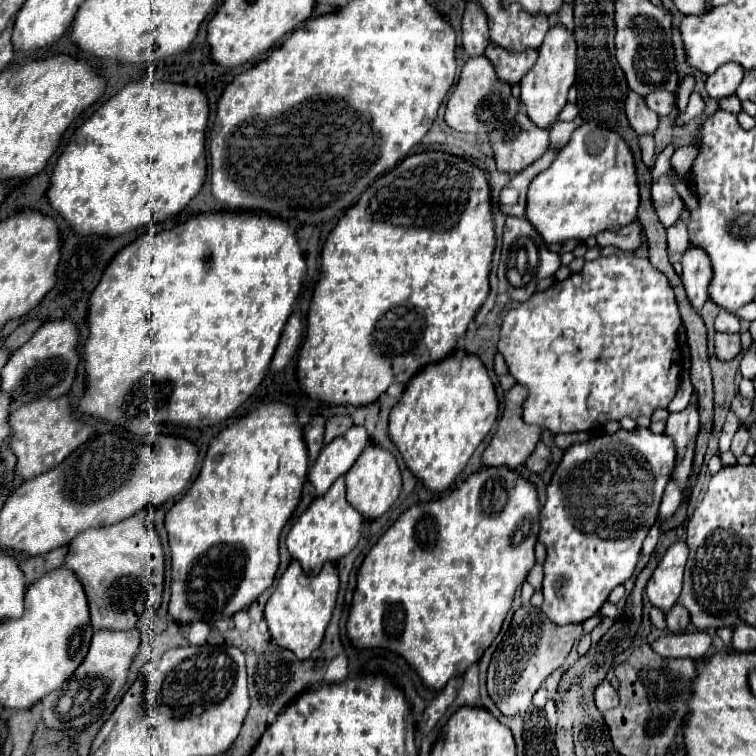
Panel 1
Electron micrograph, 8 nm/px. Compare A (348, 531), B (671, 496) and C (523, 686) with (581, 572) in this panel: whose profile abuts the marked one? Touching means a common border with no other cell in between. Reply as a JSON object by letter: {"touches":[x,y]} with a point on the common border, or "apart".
{"A":"apart","B":{"touches":[661,499]},"C":{"touches":[557,623]}}

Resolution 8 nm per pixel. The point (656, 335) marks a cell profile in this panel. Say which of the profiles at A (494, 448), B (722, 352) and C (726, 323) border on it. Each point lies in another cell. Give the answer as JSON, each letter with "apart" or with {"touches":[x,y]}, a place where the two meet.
{"A":{"touches":[521,407]},"B":"apart","C":"apart"}

